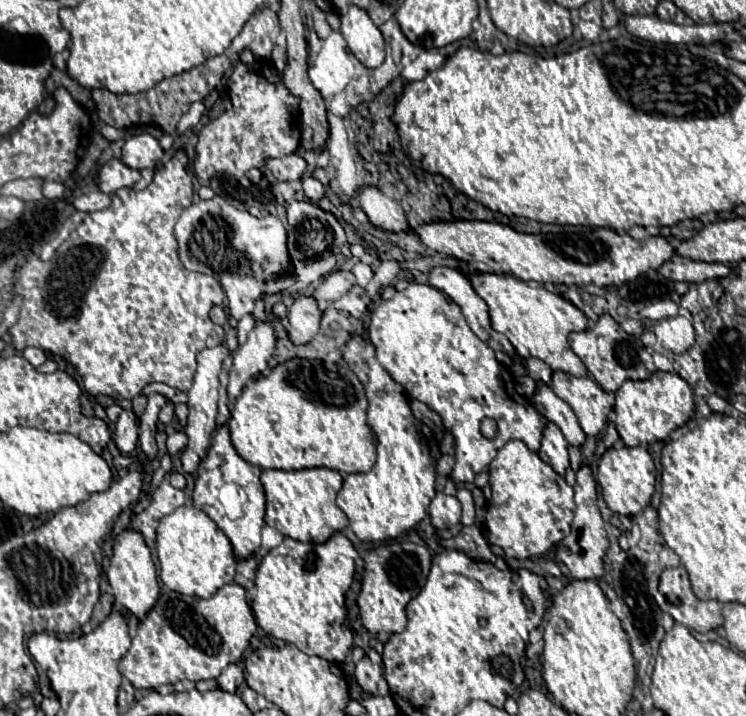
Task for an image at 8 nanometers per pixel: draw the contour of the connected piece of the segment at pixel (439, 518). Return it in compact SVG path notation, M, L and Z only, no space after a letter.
M436 493L436 497L430 503L430 521L436 529L450 529L460 523L460 501L446 493Z

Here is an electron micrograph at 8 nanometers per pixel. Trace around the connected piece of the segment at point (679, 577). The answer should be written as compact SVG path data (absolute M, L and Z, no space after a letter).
M674 567L674 569L664 569L660 575L660 593L666 595L666 599L676 605L678 610L669 610L669 614L673 617L675 622L686 625L698 633L708 633L712 629L718 629L722 625L722 605L718 601L702 601L692 593L690 581L688 581L688 573L686 569Z

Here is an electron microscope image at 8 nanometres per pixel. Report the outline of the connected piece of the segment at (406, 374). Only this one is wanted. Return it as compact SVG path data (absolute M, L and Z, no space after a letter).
M410 283L406 291L398 291L390 301L382 301L376 311L372 313L372 323L368 329L370 341L376 347L376 359L386 367L386 371L404 385L408 395L414 399L426 403L430 409L442 415L444 425L448 431L452 431L456 439L456 465L452 469L450 479L454 483L470 483L474 477L482 471L488 469L490 461L496 455L496 445L494 441L486 439L480 433L480 421L484 417L490 417L498 423L498 439L522 439L532 451L538 451L540 447L540 437L542 437L542 423L546 419L536 411L534 405L526 405L522 401L514 401L506 395L504 383L500 381L500 373L494 371L494 367L500 367L500 363L494 359L494 351L482 343L472 329L468 327L460 307L446 299L444 293L430 285L420 285L420 283Z

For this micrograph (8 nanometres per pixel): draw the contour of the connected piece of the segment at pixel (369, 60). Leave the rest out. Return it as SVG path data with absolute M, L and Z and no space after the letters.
M350 7L348 13L340 17L342 29L350 53L368 69L376 69L384 63L384 39L380 29L360 7Z

